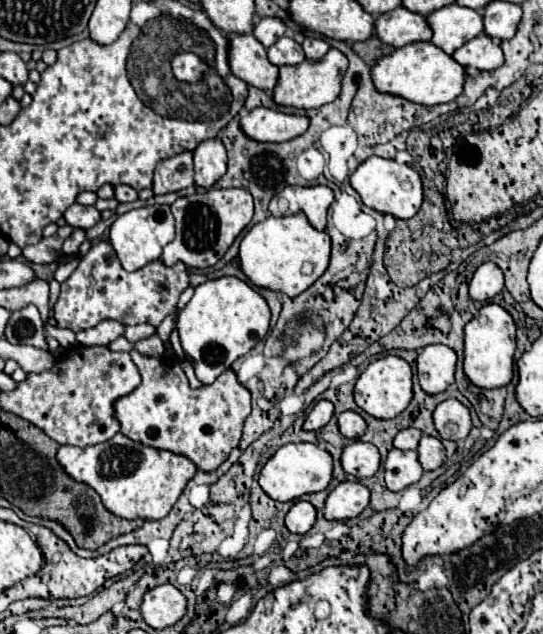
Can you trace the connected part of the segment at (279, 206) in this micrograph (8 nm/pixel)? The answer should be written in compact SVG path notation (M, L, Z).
M286 186L270 200L270 214L290 216L302 210L316 230L324 230L332 202L334 192L328 186Z

